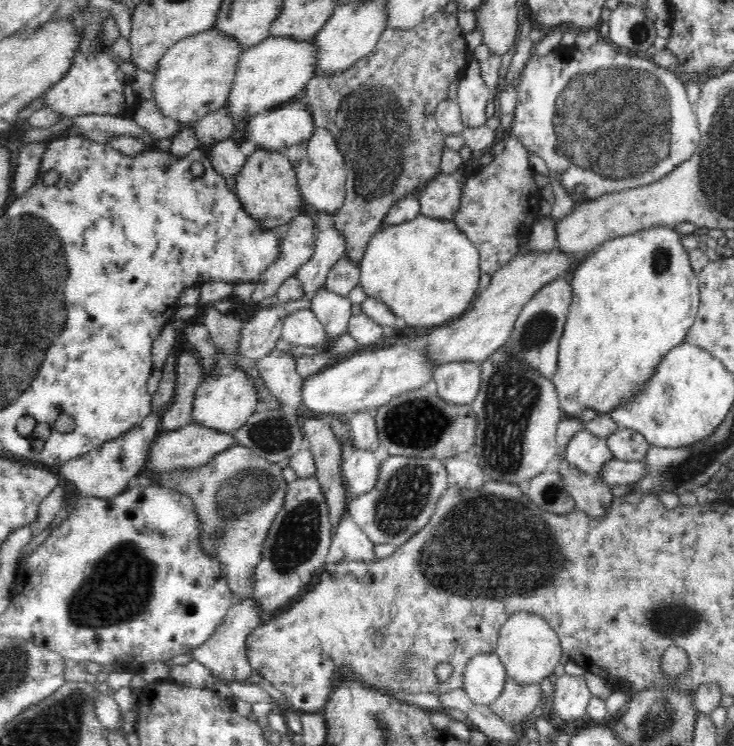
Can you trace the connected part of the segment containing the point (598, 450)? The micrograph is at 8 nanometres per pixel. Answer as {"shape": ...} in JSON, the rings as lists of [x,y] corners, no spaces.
{"shape":[[[579,430],[570,437],[564,454],[568,466],[599,479],[614,457],[605,437],[596,436],[586,430]]]}

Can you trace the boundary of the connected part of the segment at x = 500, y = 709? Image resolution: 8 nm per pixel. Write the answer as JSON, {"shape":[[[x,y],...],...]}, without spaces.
{"shape":[[[507,678],[501,695],[489,707],[502,720],[518,724],[530,716],[542,697],[540,683],[524,685]]]}

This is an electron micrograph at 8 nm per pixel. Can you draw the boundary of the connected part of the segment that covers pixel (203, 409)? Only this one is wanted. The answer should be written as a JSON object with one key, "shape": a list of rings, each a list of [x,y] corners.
{"shape":[[[223,361],[198,385],[194,394],[192,420],[208,428],[234,434],[256,412],[258,399],[257,387],[250,373]]]}

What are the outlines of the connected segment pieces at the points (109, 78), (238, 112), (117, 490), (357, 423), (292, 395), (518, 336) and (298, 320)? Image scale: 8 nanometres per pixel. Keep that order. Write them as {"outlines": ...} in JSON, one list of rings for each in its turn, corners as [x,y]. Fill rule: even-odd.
{"outlines":[[[[103,49],[92,53],[78,52],[70,71],[43,97],[48,109],[62,117],[74,118],[84,114],[126,114],[132,106],[136,106],[136,96],[132,90],[132,79],[120,70],[110,53]]],[[[266,37],[260,44],[245,49],[238,62],[237,80],[230,92],[228,108],[232,119],[250,118],[287,103],[305,89],[315,77],[320,49],[316,40],[295,37]]],[[[150,411],[134,428],[114,440],[106,441],[94,450],[79,456],[78,458],[61,463],[54,470],[58,475],[70,480],[78,492],[83,496],[109,499],[127,490],[130,478],[138,476],[147,464],[150,447],[157,439],[158,422],[161,415],[156,411]]],[[[368,411],[349,412],[351,431],[349,443],[356,449],[365,451],[381,451],[381,444],[377,434],[377,426],[375,425],[375,417]]],[[[274,350],[256,362],[267,391],[281,405],[296,410],[302,400],[303,376],[296,369],[294,353]]],[[[565,277],[545,284],[523,307],[514,324],[507,344],[502,349],[508,351],[518,360],[525,361],[538,369],[546,379],[550,379],[557,368],[559,340],[562,336],[569,306],[572,300],[572,287]]],[[[300,309],[285,316],[281,338],[295,347],[325,348],[330,344],[324,325],[310,309]]]]}

